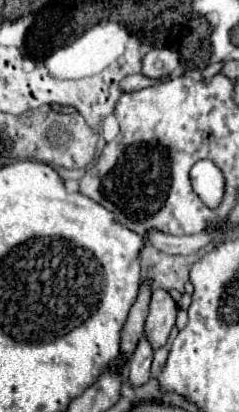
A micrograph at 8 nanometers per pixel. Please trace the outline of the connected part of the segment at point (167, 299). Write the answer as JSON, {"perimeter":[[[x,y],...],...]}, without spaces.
{"perimeter":[[[155,290],[149,304],[149,316],[145,322],[145,336],[153,348],[159,348],[167,342],[171,328],[175,326],[177,304],[167,290]]]}

